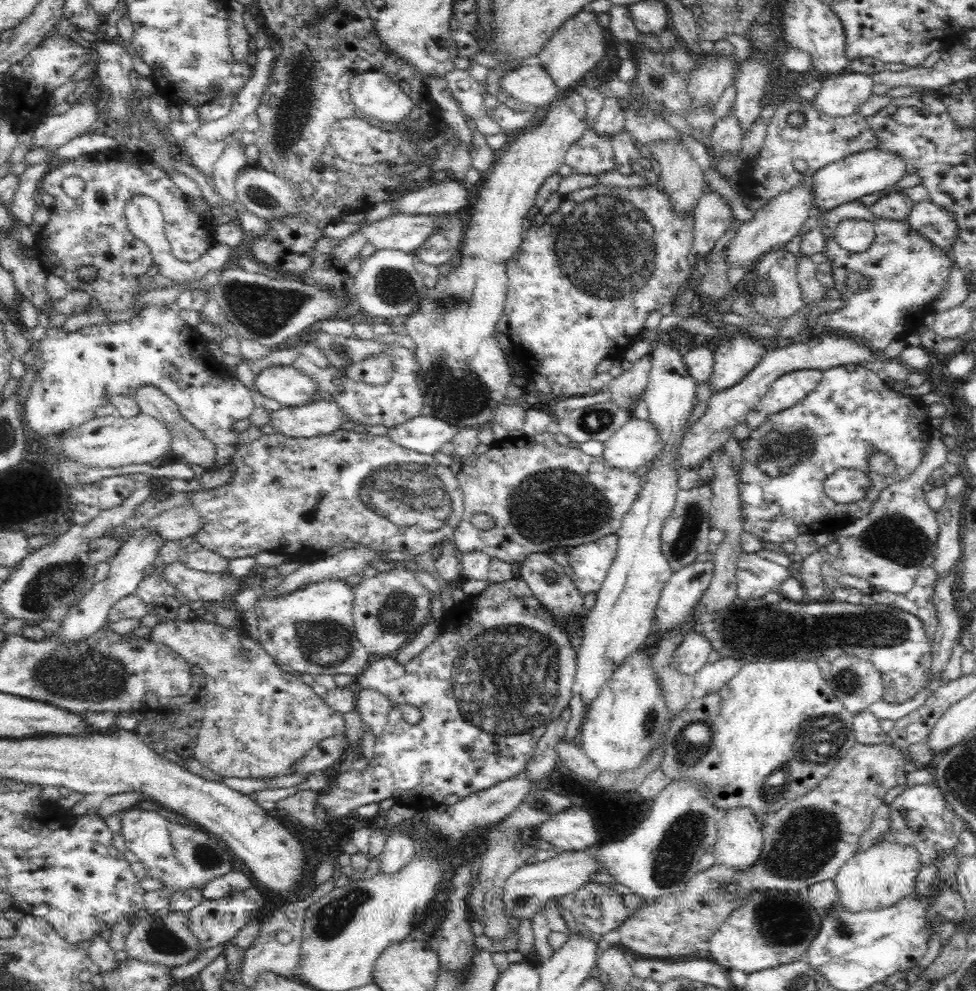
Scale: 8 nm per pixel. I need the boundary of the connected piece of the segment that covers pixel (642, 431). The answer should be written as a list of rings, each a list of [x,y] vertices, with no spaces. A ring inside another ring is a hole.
[[[632,416],[604,442],[602,457],[610,467],[638,472],[645,469],[660,450],[662,441],[654,424]]]

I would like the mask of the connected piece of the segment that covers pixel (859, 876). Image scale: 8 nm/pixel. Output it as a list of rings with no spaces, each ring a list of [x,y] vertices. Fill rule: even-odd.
[[[878,843],[857,852],[832,878],[838,890],[839,903],[848,911],[875,911],[892,906],[915,891],[915,878],[920,872],[918,851],[898,843]]]

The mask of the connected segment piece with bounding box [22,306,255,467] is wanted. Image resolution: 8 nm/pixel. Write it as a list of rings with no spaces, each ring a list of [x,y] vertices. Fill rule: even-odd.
[[[148,306],[140,310],[137,316],[130,318],[119,323],[112,323],[111,325],[103,324],[86,326],[79,331],[69,333],[63,331],[63,329],[48,328],[46,330],[45,338],[38,343],[39,349],[41,351],[41,358],[44,361],[44,364],[38,372],[35,374],[35,379],[31,385],[31,390],[27,396],[27,401],[25,402],[26,410],[23,412],[23,416],[26,419],[26,424],[34,432],[40,436],[40,440],[49,441],[50,434],[64,432],[66,430],[78,428],[82,426],[85,422],[95,418],[95,409],[99,407],[104,407],[106,404],[110,404],[110,401],[107,401],[109,395],[131,395],[136,387],[140,385],[150,385],[160,389],[164,395],[168,396],[174,404],[178,406],[180,413],[194,428],[203,432],[203,435],[216,447],[216,466],[221,467],[226,463],[230,463],[232,460],[232,454],[236,452],[238,448],[238,433],[232,431],[232,426],[236,424],[239,420],[248,419],[255,408],[254,400],[252,399],[252,394],[250,389],[248,389],[241,381],[237,379],[236,376],[232,376],[231,373],[226,370],[224,366],[221,366],[220,362],[216,362],[212,354],[208,350],[208,342],[203,337],[200,337],[196,332],[196,329],[189,328],[184,324],[180,319],[178,314],[174,313],[169,306]]]

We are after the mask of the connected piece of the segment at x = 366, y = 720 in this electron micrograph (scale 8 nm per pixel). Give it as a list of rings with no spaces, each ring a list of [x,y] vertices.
[[[360,688],[357,694],[356,710],[359,712],[365,728],[372,729],[378,738],[385,729],[392,703],[386,696],[370,688]]]

